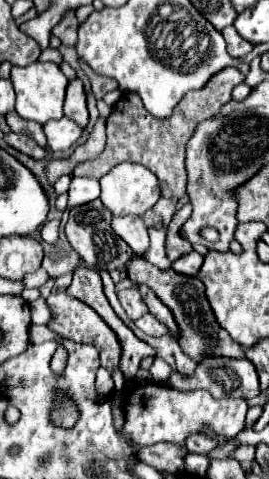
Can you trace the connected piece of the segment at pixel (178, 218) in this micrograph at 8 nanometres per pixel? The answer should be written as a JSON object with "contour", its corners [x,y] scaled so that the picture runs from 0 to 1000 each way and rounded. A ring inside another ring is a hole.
{"contour":[[[688,426],[628,463],[621,472],[621,539],[643,547],[658,539],[673,539],[680,530],[710,526],[710,509],[673,497],[673,472],[695,463],[695,455],[710,451],[710,430]]]}

